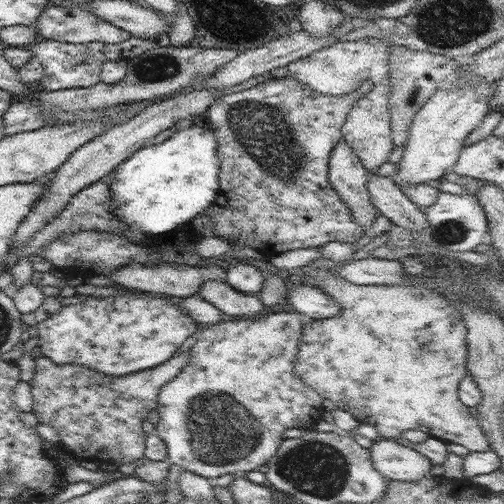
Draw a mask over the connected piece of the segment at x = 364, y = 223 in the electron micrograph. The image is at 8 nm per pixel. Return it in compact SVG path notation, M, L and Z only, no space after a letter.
M344 140L331 152L328 167L330 187L338 192L344 204L348 204L356 224L360 224L364 230L370 228L379 214L366 189L371 172L364 168Z

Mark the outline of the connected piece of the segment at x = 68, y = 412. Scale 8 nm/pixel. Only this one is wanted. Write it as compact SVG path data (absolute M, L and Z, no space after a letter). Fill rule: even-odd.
M190 350L182 352L181 354L176 351L176 353L168 359L168 361L159 364L158 366L144 369L144 372L136 372L136 374L132 373L126 376L106 376L106 374L96 372L96 370L82 366L82 364L54 364L48 356L41 355L35 359L35 373L33 378L29 381L31 393L34 397L34 414L38 418L39 422L46 423L58 431L58 445L61 452L68 452L83 463L90 459L98 463L112 463L117 466L120 464L128 464L129 462L140 464L142 458L145 457L145 442L147 438L147 434L142 429L142 423L147 419L149 412L155 410L158 406L158 393L160 393L160 388L180 374L180 371L184 368L184 366L186 366L188 358L190 358Z

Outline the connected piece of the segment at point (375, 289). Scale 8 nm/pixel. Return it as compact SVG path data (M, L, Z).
M316 269L312 274L314 275L313 278L318 281L317 286L342 305L342 312L340 312L340 316L334 316L334 318L312 319L312 322L306 326L306 330L302 330L302 338L298 346L300 350L298 350L296 360L294 360L294 372L300 376L304 384L316 390L322 398L330 399L336 409L350 412L360 423L374 425L379 438L398 440L404 430L428 428L428 430L431 430L431 436L436 436L442 441L450 441L465 446L472 452L486 452L491 449L488 439L484 436L484 432L482 432L480 424L476 420L474 411L470 410L457 394L459 382L469 372L467 368L468 346L466 340L468 330L462 316L462 311L452 298L444 296L440 290L426 289L420 284L360 285L346 282L346 280L334 276L327 269Z

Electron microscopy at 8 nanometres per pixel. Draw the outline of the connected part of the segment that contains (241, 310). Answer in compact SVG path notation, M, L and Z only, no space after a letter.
M220 280L204 282L199 294L204 300L216 306L222 314L232 318L260 317L264 312L264 303L258 294L236 290L228 282L220 282Z

